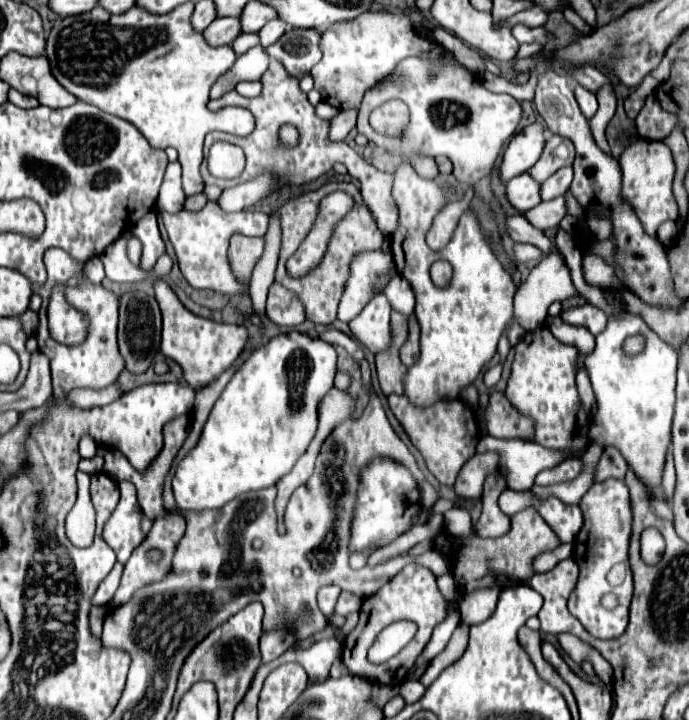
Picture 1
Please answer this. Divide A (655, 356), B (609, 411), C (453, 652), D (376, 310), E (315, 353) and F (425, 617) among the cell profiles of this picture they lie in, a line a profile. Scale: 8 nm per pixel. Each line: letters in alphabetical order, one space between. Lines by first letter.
A B
C
D
E
F

